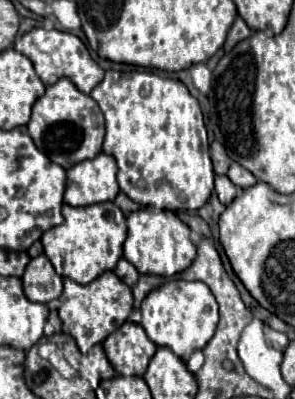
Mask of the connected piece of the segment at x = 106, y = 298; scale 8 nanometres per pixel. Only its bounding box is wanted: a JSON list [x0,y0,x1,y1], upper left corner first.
[59,272,133,354]

